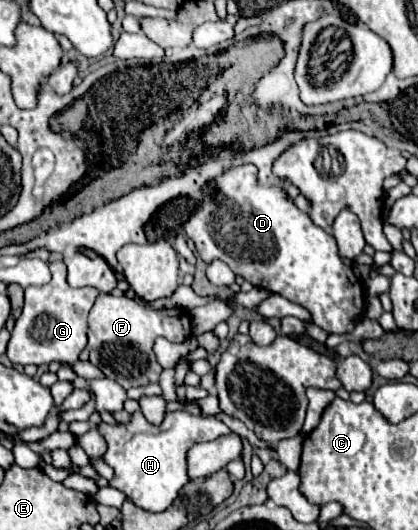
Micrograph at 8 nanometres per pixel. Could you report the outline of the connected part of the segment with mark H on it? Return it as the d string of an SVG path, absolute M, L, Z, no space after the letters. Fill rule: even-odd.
M171 411L165 415L165 421L159 427L151 427L141 413L133 413L129 423L107 425L101 422L97 429L105 441L107 451L103 461L113 467L115 477L111 479L111 487L123 491L129 501L145 511L165 511L179 489L189 481L187 479L187 463L185 453L197 441L215 441L223 435L229 435L231 429L215 419L215 417L199 417L187 411Z

